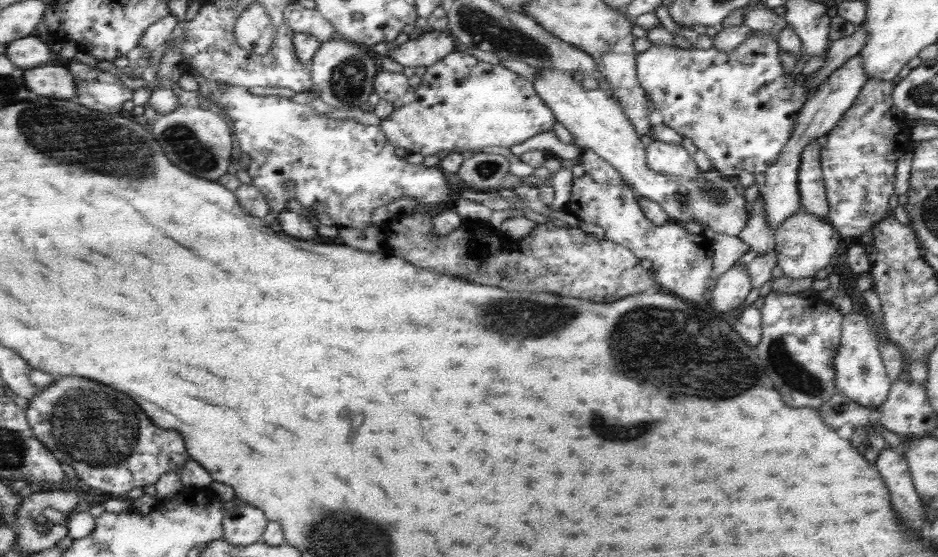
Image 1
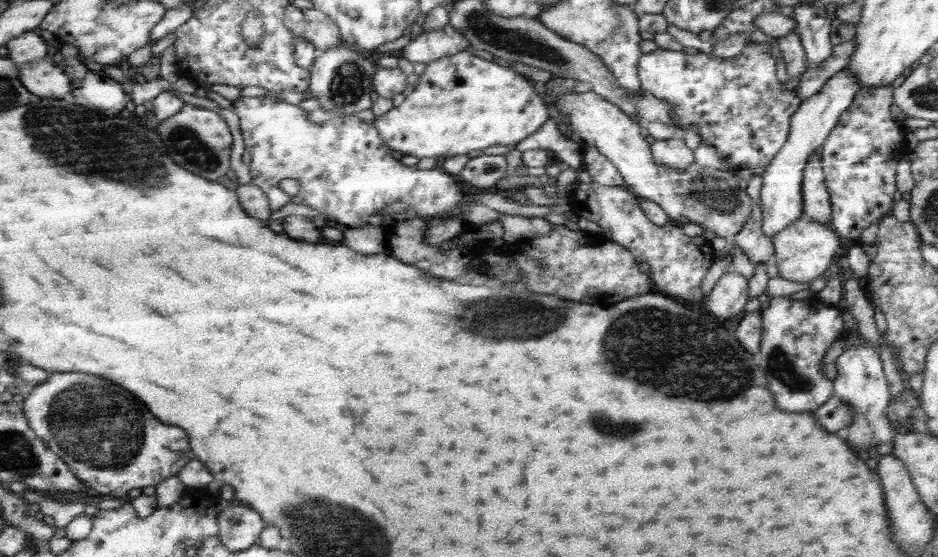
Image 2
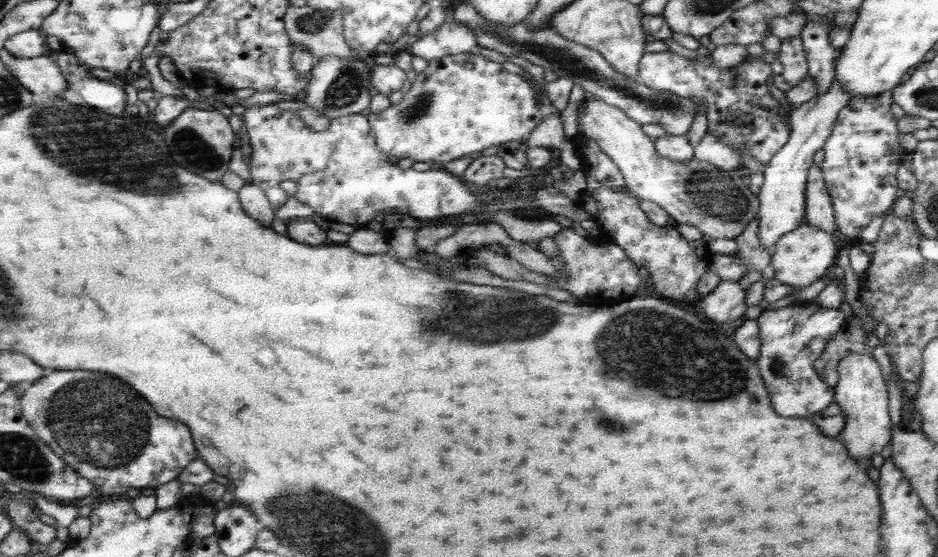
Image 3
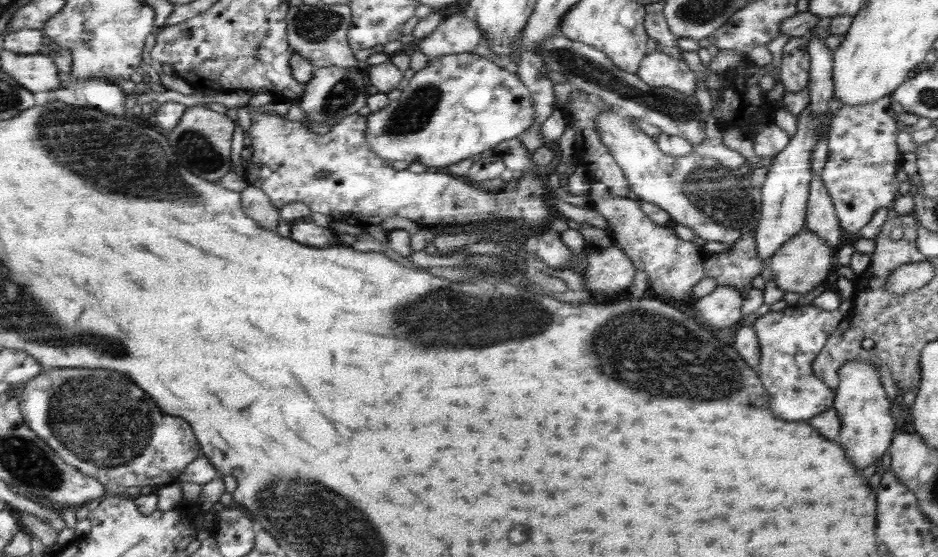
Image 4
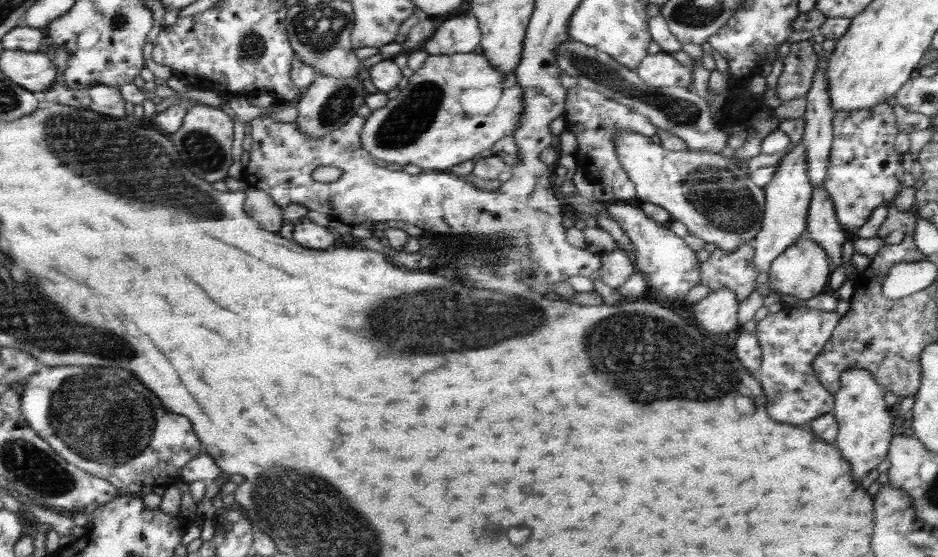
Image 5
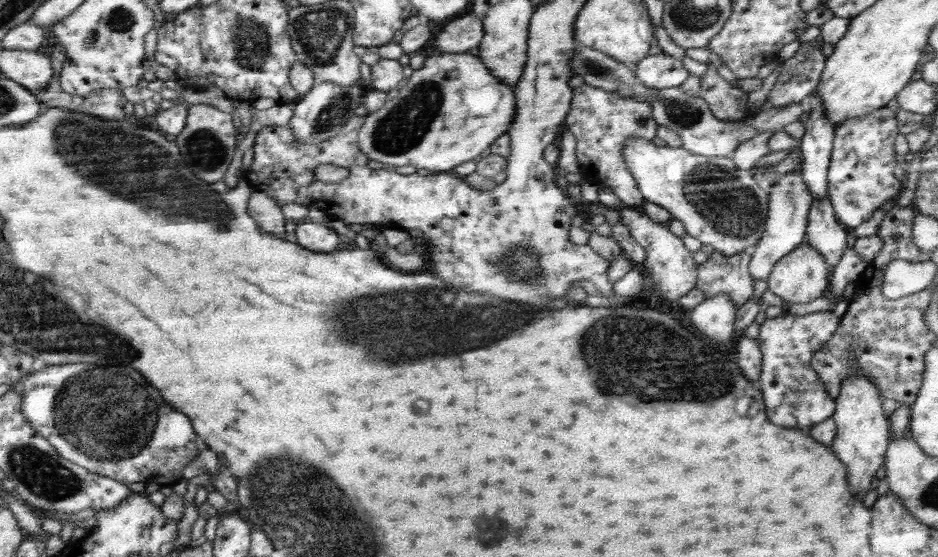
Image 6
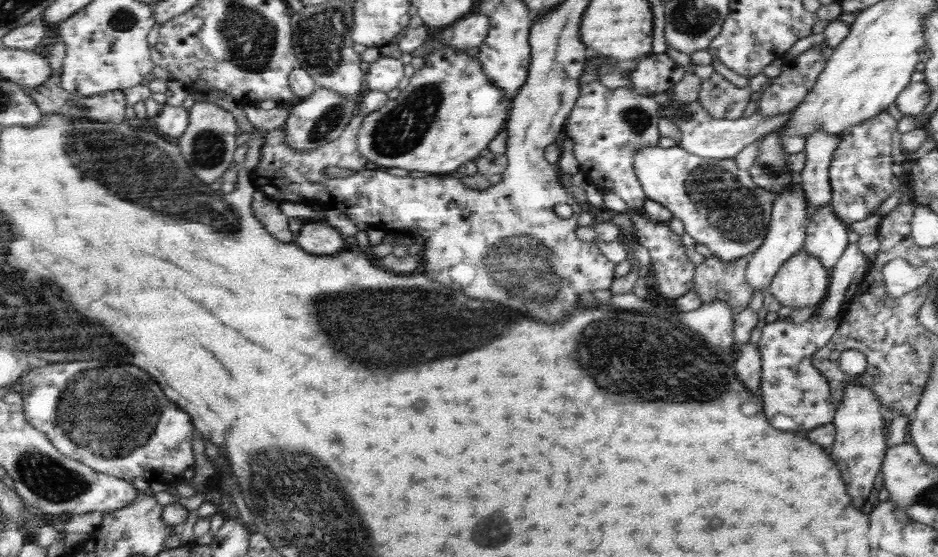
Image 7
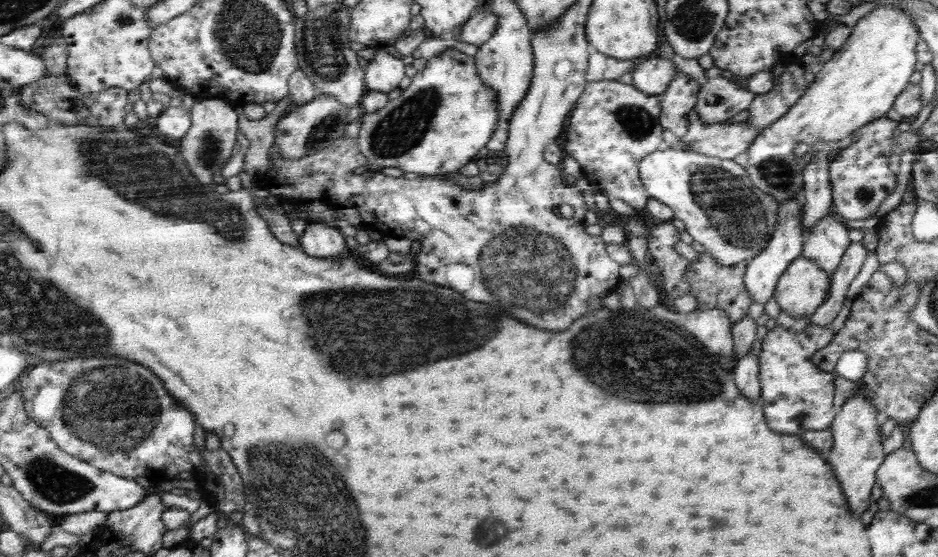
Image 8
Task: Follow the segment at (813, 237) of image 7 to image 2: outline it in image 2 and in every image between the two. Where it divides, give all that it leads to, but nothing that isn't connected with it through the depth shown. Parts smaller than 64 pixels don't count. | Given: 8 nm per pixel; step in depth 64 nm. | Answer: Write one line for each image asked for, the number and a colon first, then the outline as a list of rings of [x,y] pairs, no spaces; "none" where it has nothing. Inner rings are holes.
2: [[[817,154],[807,156],[807,164],[803,168],[801,194],[803,194],[803,216],[829,228],[831,204],[829,204],[829,192],[825,188],[825,178]]]
3: [[[815,164],[809,168],[807,182],[805,182],[805,222],[819,230],[825,230],[833,238],[837,236],[835,212],[831,206],[821,170]]]
4: [[[811,176],[811,182],[809,182],[805,228],[815,232],[821,240],[825,240],[833,252],[837,250],[839,236],[843,234],[843,230],[839,228],[839,220],[835,216],[831,196],[827,194],[827,188],[817,176]]]
5: [[[825,188],[811,190],[811,202],[807,208],[807,240],[815,240],[821,250],[827,254],[833,266],[841,266],[841,246],[845,242],[845,230],[837,222],[835,210],[831,206],[829,194]]]
6: [[[829,198],[813,200],[805,226],[805,244],[815,248],[815,252],[821,254],[829,268],[833,268],[841,260],[847,236],[849,230],[843,228],[841,222],[835,218]]]

